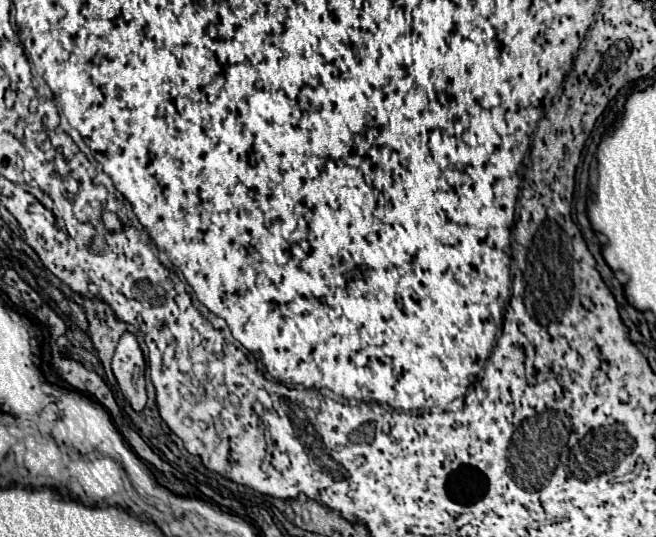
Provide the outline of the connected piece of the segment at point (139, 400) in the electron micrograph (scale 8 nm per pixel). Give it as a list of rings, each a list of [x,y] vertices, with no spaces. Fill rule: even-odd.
[[[128,331],[122,335],[116,347],[112,359],[112,371],[122,395],[128,399],[132,409],[142,411],[146,407],[146,389],[144,389],[146,363],[136,337]]]

